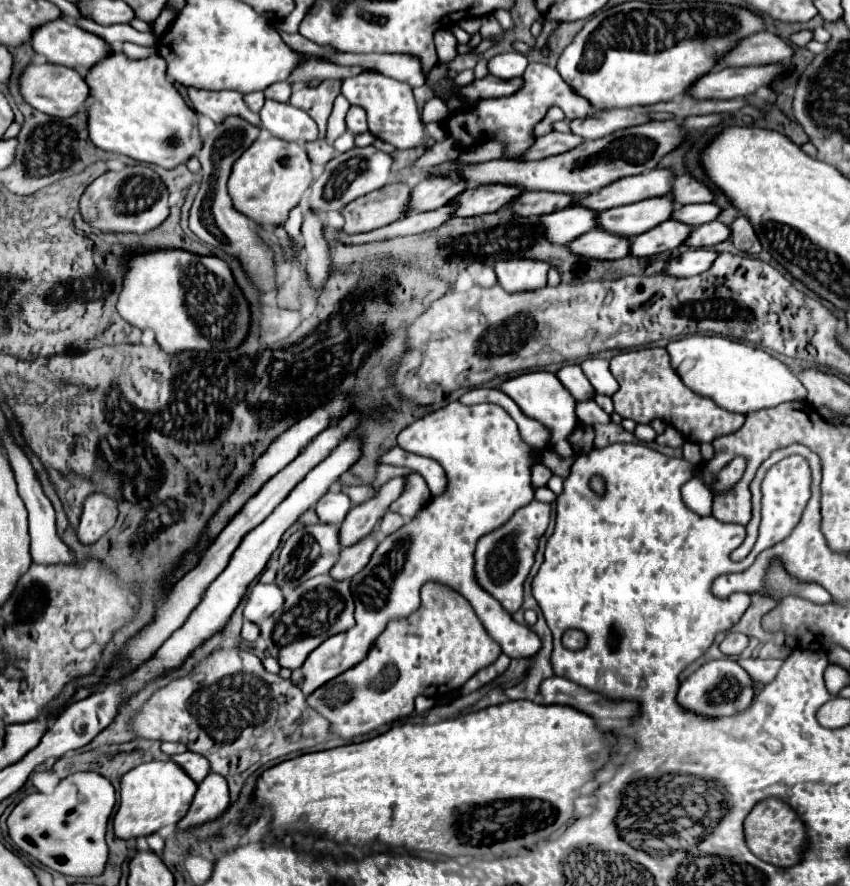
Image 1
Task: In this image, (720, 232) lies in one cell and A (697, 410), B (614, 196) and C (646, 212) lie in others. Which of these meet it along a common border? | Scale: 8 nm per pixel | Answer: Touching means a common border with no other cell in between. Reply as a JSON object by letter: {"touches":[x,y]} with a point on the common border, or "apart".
{"A":"apart","B":"apart","C":"apart"}

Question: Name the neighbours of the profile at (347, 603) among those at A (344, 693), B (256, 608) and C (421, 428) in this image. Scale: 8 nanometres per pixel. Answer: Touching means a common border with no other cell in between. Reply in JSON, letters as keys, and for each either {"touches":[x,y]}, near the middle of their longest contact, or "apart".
{"A":"apart","B":{"touches":[275,611]},"C":{"touches":[337,633]}}

